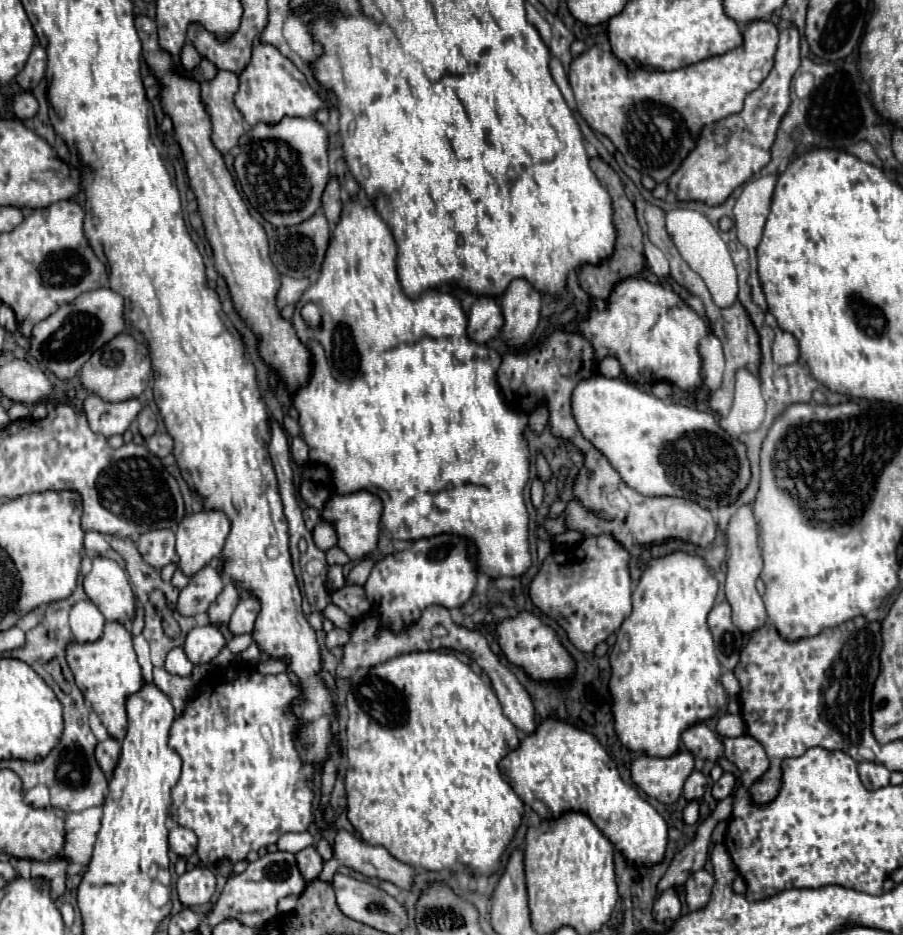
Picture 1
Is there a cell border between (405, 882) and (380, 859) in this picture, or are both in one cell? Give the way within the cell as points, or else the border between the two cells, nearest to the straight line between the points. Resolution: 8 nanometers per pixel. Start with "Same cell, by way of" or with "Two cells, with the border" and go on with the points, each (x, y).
Same cell, by way of (389, 873)

